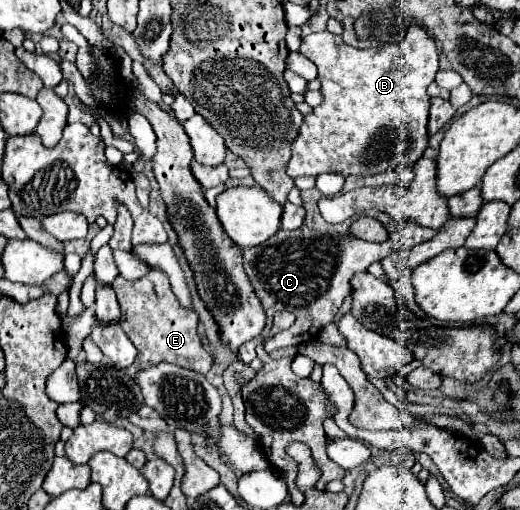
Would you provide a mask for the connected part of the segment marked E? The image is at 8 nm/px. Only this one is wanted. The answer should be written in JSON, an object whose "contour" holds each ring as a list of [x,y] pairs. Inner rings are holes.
{"contour":[[[151,271],[143,279],[137,281],[125,281],[123,277],[117,277],[113,283],[113,291],[117,293],[119,305],[121,305],[121,327],[131,339],[131,343],[139,351],[139,359],[127,369],[131,377],[135,377],[137,371],[143,371],[147,367],[153,367],[155,363],[173,363],[197,373],[207,373],[213,365],[213,359],[209,351],[205,351],[201,337],[197,333],[199,317],[197,313],[183,309],[177,301],[177,297],[171,291],[169,279],[161,271]]]}

